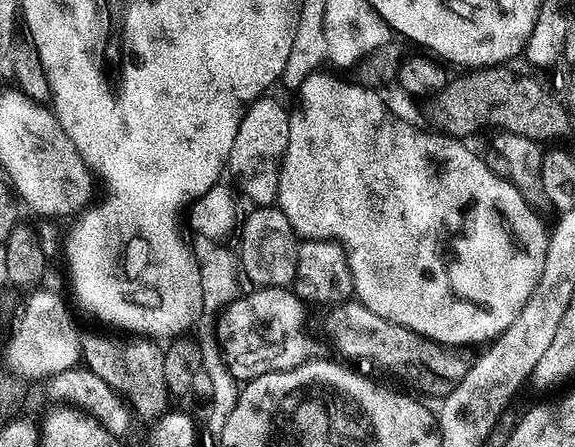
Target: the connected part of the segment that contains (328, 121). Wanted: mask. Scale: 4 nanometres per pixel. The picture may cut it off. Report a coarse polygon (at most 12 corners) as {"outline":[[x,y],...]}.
{"outline":[[317,72],[278,206],[355,301],[499,338],[546,226],[468,144]]}

